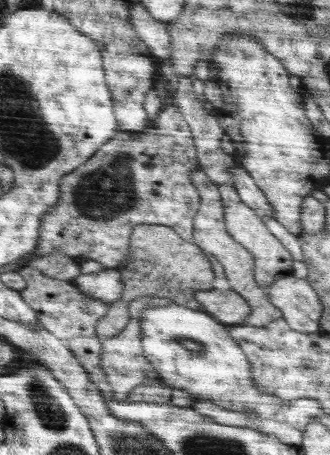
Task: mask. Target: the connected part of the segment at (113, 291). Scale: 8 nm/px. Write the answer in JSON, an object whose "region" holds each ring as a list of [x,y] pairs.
{"region":[[[105,268],[96,274],[81,274],[73,283],[82,293],[104,302],[107,307],[124,296],[124,283],[117,268]]]}

